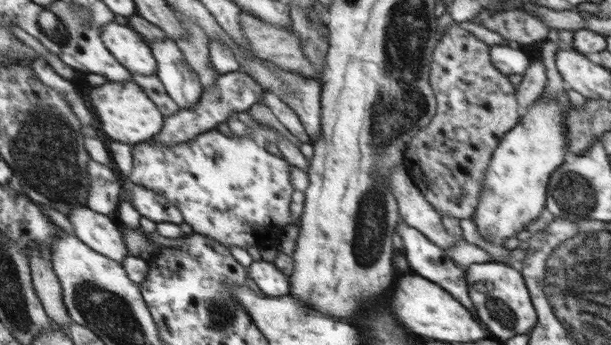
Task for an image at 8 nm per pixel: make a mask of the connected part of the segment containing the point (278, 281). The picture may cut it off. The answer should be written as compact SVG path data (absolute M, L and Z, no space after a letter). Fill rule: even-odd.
M253 261L249 269L252 281L258 285L262 293L270 297L283 297L291 291L290 278L284 275L272 262Z

